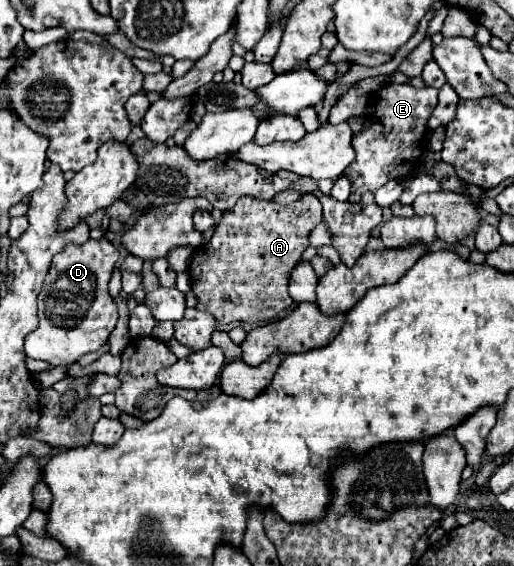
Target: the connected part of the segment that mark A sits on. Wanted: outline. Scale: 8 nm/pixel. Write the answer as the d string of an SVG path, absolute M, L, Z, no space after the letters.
M305 193L291 205L277 205L275 201L259 201L253 197L241 197L237 205L223 213L221 223L215 227L215 235L211 241L201 245L193 255L189 265L189 275L193 283L193 291L199 299L197 309L213 313L219 323L259 323L259 321L275 321L287 315L293 305L293 299L287 291L289 273L301 261L301 253L305 251L307 235L321 223L321 203L315 195Z

